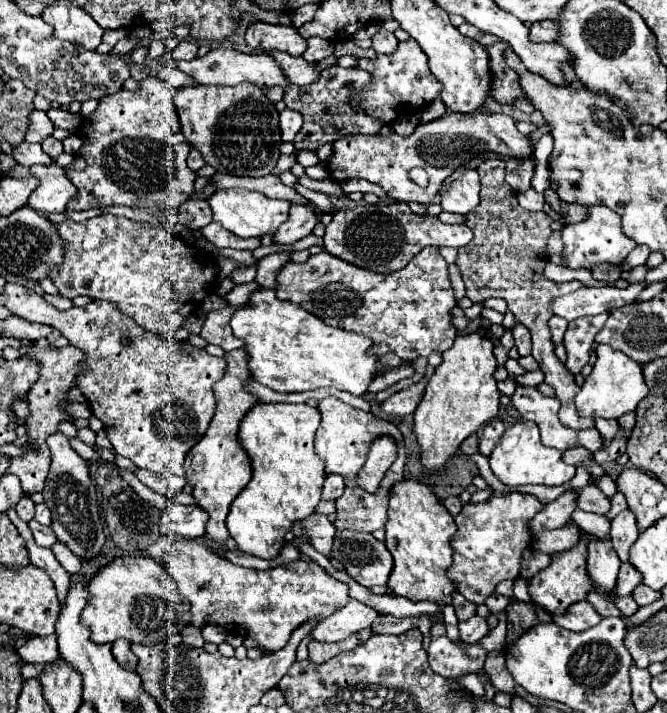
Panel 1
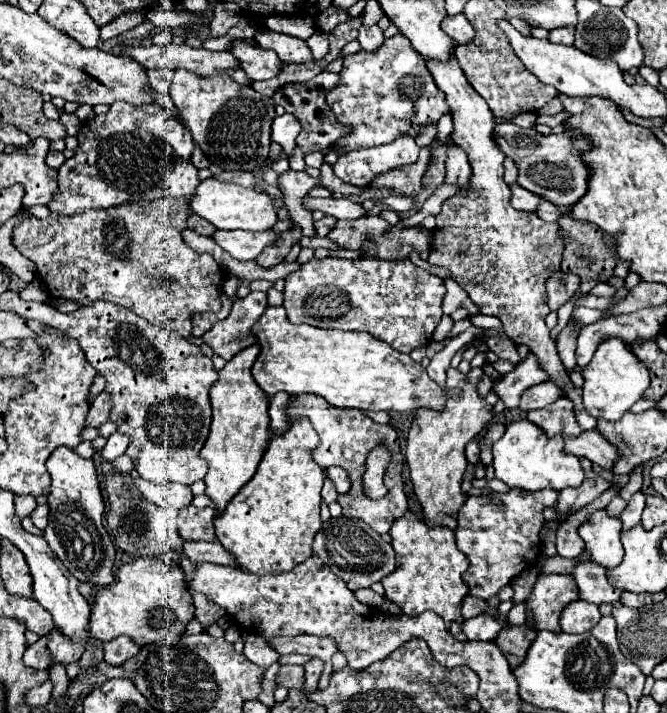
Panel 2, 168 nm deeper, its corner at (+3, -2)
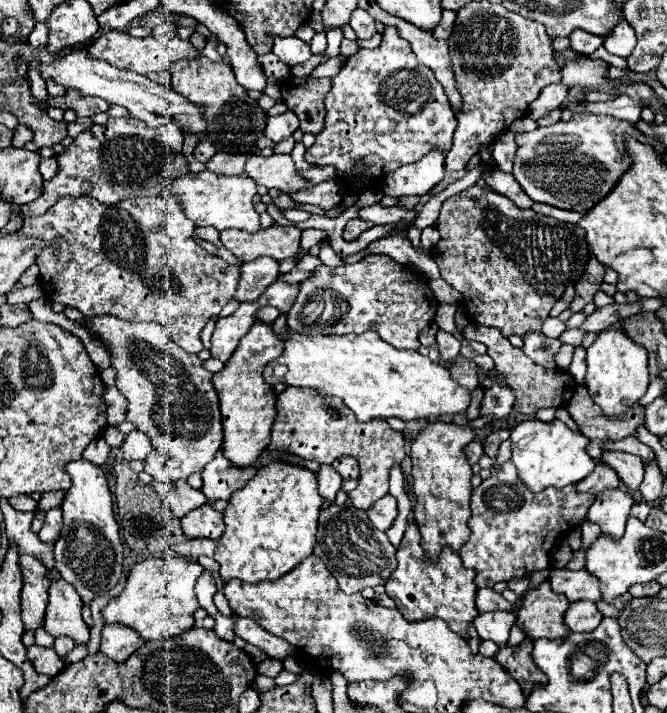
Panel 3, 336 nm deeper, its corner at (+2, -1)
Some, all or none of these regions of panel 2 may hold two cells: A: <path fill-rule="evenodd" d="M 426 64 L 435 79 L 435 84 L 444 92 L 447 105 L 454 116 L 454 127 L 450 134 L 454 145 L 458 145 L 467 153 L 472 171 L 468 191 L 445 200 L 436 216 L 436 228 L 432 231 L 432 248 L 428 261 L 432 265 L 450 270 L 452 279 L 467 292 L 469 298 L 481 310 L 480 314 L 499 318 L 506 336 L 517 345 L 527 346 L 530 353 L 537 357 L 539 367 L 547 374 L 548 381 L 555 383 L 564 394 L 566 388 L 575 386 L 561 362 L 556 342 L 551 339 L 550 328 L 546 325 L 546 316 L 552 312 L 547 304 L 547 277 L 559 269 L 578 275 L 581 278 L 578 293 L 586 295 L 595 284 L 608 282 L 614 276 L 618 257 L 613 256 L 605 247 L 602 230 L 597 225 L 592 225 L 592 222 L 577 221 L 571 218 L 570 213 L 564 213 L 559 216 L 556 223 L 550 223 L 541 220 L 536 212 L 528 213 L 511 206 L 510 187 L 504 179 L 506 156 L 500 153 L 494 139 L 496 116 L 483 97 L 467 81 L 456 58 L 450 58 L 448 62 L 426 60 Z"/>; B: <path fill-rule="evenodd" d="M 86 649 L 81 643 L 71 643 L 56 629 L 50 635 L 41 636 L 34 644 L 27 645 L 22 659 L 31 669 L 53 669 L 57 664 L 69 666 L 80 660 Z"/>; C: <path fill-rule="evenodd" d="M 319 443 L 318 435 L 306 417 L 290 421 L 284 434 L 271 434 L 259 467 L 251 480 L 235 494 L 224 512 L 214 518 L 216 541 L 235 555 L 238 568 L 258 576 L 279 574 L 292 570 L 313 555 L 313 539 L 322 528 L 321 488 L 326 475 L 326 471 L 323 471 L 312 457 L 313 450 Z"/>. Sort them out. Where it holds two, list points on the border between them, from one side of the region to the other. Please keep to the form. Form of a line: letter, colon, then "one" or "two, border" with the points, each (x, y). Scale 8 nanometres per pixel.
A: two, border (557, 223), (557, 231), (563, 241), (560, 268)
B: two, border (49, 635), (47, 648), (50, 668)
C: one

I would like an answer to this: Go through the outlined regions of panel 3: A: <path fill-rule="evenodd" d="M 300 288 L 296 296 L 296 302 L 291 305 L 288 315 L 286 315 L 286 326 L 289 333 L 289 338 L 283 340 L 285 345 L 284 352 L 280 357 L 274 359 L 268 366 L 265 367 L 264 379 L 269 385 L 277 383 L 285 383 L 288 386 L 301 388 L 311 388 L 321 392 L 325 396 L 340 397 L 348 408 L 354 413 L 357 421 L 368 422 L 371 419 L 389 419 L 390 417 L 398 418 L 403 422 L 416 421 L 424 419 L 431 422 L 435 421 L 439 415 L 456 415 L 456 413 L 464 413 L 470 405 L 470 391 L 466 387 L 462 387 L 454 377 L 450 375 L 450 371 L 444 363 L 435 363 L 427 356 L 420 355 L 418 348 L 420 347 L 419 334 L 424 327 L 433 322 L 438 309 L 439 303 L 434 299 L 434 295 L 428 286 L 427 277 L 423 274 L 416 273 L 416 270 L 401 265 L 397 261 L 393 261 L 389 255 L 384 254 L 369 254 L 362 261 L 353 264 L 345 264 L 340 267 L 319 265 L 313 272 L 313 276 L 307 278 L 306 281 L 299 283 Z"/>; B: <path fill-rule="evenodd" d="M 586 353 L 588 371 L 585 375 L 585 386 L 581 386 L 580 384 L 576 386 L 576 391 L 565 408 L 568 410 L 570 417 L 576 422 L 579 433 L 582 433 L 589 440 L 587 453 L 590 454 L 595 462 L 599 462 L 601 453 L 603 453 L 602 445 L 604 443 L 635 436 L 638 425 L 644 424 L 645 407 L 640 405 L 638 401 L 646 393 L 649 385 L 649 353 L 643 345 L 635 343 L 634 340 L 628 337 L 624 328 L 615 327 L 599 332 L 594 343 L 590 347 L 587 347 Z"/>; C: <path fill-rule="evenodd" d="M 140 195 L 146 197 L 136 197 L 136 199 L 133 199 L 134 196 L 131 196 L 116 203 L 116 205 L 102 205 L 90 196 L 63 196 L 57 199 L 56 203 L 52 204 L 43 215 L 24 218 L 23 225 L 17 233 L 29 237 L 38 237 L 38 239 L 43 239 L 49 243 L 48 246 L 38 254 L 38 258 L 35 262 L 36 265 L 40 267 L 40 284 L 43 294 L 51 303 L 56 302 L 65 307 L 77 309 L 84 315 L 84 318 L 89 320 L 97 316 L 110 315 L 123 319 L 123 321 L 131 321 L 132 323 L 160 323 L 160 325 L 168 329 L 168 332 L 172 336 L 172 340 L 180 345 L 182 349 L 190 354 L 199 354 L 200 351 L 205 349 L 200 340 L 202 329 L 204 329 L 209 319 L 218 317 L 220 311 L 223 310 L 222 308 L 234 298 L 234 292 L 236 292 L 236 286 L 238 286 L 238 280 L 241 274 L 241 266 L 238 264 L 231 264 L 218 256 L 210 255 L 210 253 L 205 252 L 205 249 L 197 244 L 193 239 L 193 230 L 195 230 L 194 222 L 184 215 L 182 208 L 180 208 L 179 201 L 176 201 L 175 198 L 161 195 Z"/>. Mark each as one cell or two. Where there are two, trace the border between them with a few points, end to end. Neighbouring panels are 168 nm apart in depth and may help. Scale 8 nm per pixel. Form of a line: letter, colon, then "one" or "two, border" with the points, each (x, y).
A: two, border (287, 329), (307, 335), (359, 334), (371, 330), (393, 346), (416, 350)
B: two, border (585, 386), (588, 395), (607, 416), (620, 415), (637, 402)
C: one

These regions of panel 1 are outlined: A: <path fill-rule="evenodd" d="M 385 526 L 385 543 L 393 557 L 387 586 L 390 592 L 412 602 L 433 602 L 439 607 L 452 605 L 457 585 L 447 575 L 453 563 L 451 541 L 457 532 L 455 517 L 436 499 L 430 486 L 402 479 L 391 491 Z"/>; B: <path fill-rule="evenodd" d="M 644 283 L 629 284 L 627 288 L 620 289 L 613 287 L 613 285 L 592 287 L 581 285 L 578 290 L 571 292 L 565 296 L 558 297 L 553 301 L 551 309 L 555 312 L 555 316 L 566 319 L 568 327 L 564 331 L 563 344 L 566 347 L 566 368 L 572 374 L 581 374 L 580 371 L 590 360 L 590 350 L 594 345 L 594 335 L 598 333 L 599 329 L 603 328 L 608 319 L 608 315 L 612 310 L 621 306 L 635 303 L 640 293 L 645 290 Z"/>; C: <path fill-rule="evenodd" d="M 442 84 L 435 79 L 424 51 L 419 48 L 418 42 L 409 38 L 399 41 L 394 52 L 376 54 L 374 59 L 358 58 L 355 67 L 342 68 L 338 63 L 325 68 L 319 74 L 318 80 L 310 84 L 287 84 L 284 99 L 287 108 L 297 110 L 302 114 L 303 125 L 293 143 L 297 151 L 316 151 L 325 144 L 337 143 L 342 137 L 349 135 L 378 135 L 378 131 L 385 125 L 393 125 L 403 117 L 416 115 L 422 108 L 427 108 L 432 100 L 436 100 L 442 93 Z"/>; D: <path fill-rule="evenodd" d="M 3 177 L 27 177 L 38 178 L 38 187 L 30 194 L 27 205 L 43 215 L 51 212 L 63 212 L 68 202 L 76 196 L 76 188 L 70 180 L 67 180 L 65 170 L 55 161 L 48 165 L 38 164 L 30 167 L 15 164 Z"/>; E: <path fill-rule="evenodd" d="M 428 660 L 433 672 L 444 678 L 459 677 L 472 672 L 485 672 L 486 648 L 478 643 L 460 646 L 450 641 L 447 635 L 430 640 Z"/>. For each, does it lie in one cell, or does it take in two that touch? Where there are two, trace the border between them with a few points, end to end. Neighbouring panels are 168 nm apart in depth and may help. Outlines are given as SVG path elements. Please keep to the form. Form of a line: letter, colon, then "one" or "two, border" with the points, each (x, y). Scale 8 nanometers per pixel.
A: one
B: two, border (608, 313), (583, 315), (572, 319), (568, 323)
C: two, border (355, 67), (367, 71), (370, 82), (349, 97), (349, 104), (374, 118), (381, 126)
D: one
E: one

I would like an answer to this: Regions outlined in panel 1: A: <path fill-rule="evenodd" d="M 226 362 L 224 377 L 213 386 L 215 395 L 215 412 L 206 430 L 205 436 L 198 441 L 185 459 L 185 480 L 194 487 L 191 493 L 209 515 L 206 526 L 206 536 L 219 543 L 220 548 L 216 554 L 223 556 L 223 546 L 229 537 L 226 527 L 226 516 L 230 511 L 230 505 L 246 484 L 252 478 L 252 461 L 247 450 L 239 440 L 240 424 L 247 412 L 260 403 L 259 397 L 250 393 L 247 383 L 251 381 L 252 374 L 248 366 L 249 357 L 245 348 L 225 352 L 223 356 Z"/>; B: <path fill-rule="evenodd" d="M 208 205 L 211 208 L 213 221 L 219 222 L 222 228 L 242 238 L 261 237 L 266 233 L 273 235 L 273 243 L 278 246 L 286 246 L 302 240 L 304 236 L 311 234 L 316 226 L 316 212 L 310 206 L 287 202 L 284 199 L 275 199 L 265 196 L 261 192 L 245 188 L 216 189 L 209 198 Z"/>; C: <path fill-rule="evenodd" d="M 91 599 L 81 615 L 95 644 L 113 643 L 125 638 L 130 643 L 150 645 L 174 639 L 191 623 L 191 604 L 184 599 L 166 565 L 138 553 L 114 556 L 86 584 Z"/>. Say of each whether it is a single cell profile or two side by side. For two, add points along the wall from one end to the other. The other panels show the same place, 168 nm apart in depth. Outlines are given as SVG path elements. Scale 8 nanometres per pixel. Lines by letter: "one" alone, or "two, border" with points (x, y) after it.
A: one
B: two, border (290, 202), (285, 220), (275, 230), (273, 235)
C: one

